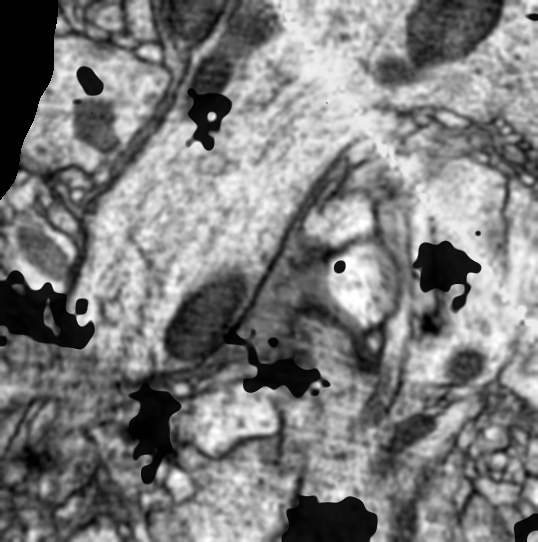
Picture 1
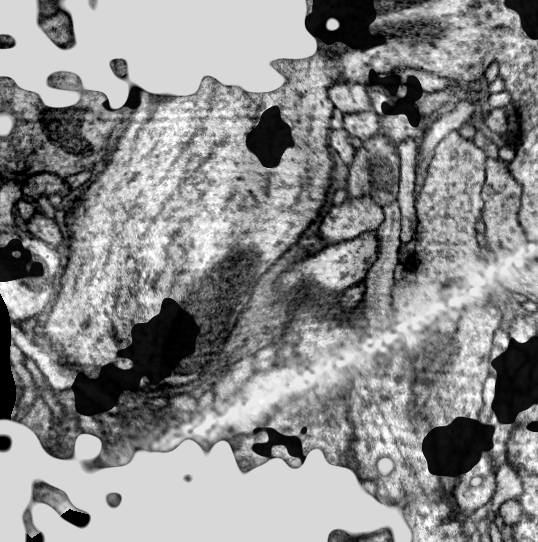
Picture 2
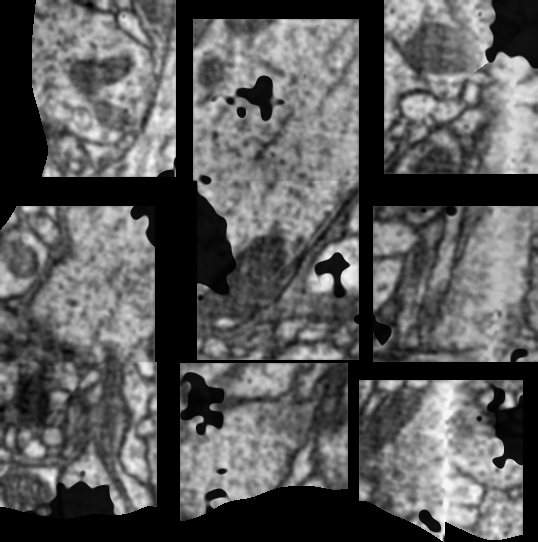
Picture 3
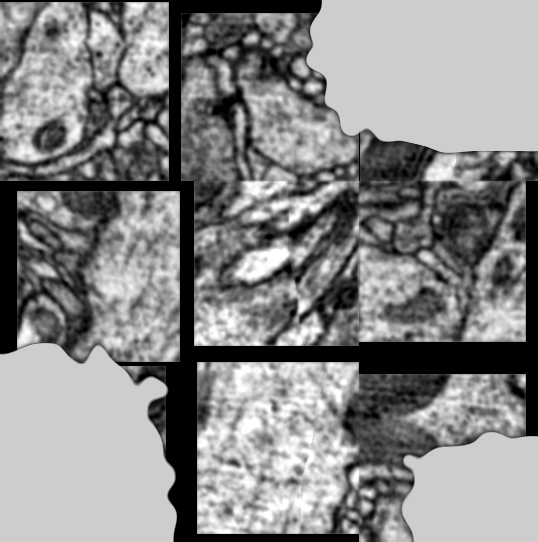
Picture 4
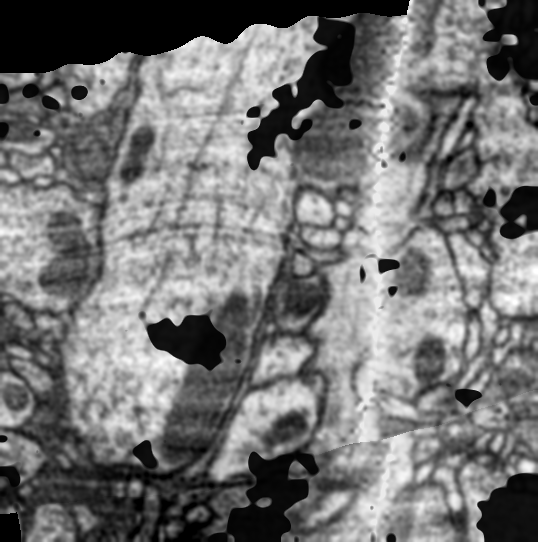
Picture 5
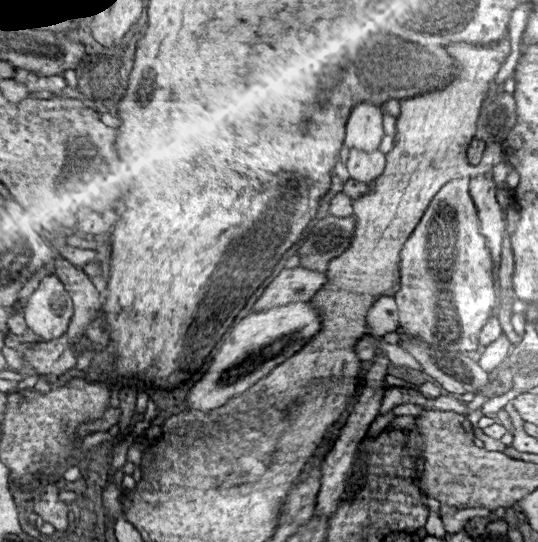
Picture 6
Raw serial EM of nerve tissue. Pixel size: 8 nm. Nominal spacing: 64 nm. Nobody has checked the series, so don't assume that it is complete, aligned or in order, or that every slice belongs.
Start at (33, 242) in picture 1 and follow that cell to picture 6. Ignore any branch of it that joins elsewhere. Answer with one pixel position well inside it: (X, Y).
(50, 311)

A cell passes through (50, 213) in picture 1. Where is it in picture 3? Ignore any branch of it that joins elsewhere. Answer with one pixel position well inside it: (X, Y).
(46, 229)

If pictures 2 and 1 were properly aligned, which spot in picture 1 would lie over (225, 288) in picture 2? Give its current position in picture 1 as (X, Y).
(225, 291)

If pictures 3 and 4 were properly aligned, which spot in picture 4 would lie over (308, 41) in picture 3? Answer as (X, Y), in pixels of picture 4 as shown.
(256, 431)

